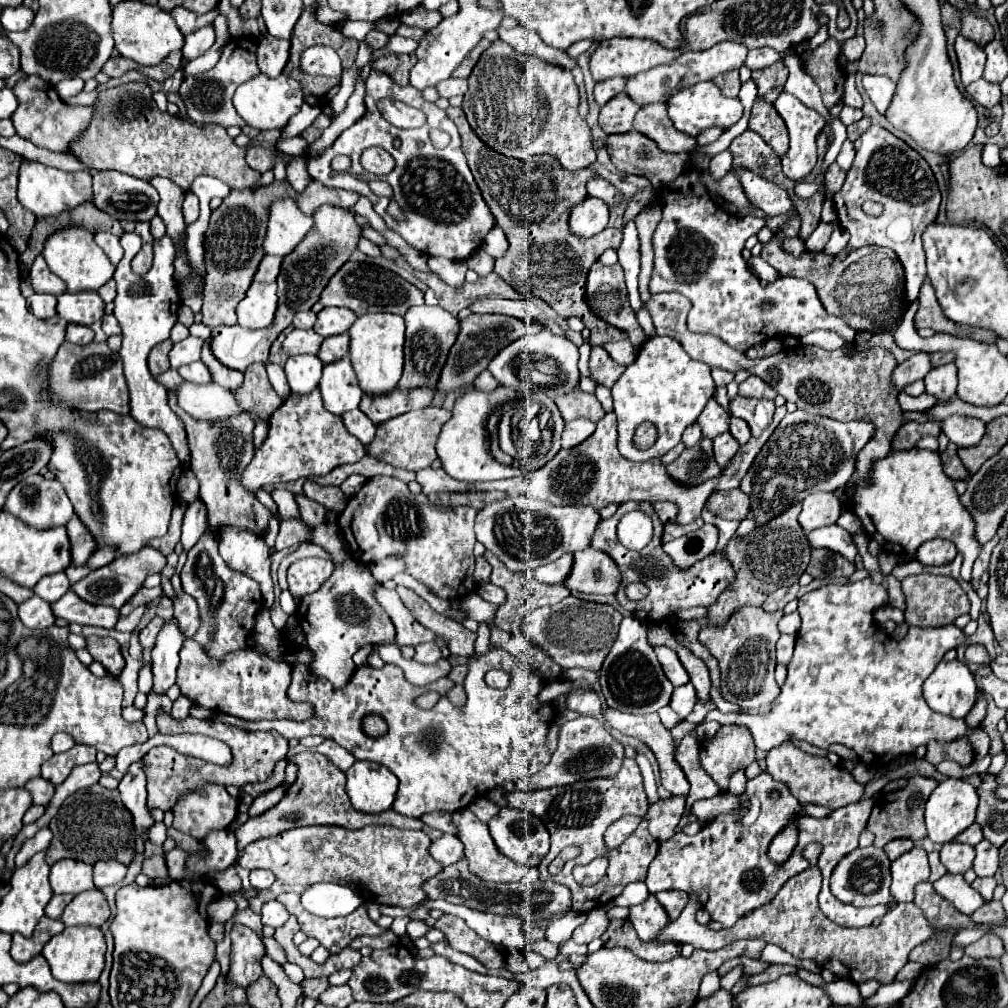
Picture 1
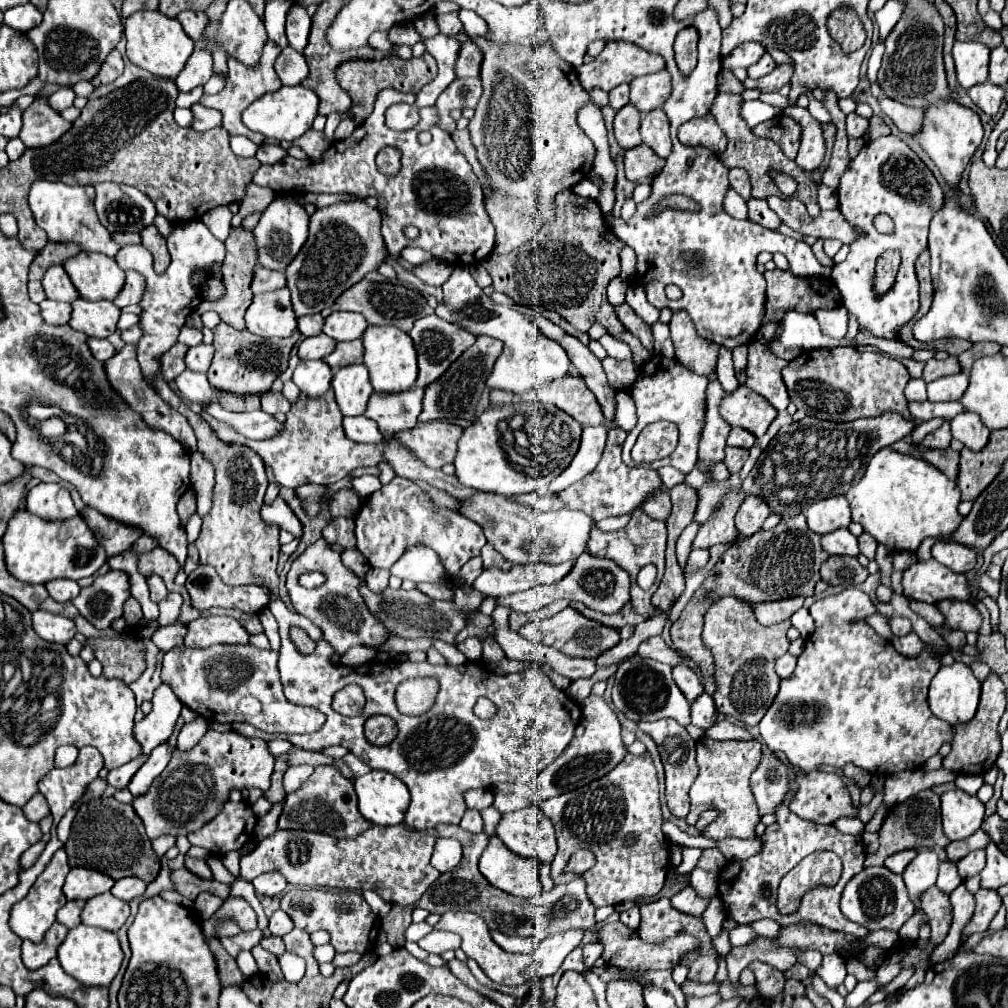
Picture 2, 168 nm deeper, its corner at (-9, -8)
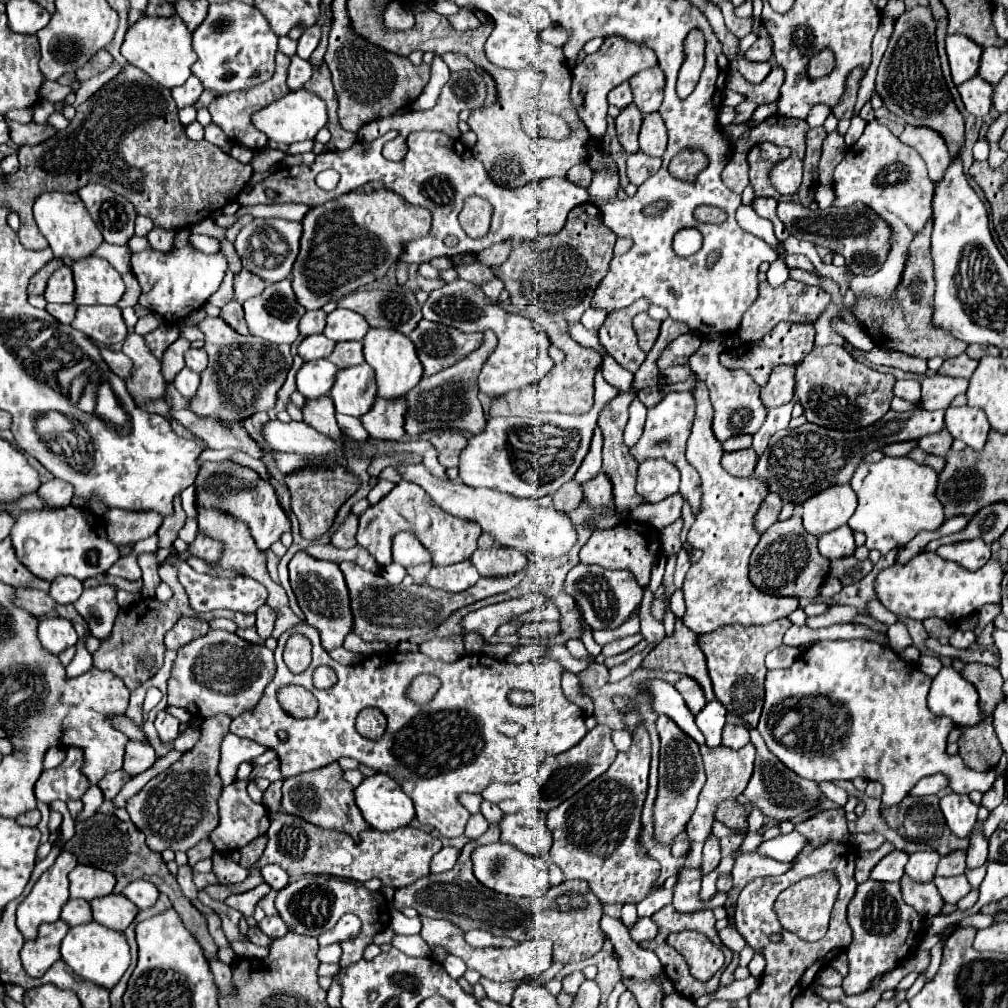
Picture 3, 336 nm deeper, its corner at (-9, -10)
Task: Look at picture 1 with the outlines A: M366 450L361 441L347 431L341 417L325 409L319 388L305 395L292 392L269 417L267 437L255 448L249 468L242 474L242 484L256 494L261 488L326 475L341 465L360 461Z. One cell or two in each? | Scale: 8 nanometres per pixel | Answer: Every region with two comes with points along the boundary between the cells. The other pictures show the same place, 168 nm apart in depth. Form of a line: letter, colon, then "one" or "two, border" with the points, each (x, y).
A: one

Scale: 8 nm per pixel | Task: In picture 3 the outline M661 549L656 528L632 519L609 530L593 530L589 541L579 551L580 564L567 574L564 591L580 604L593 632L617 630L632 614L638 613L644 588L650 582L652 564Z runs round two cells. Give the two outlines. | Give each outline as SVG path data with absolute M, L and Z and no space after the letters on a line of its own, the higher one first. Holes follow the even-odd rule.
M626 519L609 530L593 530L589 541L579 551L579 559L581 563L599 565L603 569L630 571L638 585L645 588L650 582L652 564L658 558L661 549L661 538L656 528L646 523Z
M581 563L569 571L564 593L571 595L580 604L585 621L593 629L617 630L632 614L638 613L644 596L644 588L638 585L632 572L603 569L599 565Z

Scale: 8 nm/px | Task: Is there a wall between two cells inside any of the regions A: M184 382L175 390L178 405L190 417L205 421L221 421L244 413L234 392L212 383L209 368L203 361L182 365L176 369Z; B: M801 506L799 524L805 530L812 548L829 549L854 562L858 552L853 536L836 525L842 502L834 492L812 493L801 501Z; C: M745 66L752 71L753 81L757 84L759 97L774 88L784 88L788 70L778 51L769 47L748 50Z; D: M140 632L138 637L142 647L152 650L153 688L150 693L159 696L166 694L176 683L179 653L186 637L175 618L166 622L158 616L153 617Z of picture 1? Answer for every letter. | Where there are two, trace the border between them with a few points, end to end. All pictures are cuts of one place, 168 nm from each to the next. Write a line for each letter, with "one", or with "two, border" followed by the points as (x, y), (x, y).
A: two, border (184, 381), (187, 380), (195, 384), (211, 382)
B: two, border (835, 524), (819, 526), (807, 534)
C: two, border (781, 60), (777, 59), (768, 66), (752, 71)
D: two, border (165, 621), (155, 637), (152, 650)

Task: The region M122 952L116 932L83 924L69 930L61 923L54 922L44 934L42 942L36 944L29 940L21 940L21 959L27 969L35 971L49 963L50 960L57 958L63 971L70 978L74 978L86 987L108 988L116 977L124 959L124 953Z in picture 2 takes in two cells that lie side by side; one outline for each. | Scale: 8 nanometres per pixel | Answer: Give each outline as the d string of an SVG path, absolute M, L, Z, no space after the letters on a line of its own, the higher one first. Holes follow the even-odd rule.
M54 922L44 934L42 942L36 944L21 940L21 959L27 969L35 971L57 958L57 950L68 936L69 929L61 923Z
M77 925L69 930L68 936L57 950L57 961L70 978L82 983L86 987L107 987L111 985L120 964L124 959L120 942L116 932L105 931L96 927Z

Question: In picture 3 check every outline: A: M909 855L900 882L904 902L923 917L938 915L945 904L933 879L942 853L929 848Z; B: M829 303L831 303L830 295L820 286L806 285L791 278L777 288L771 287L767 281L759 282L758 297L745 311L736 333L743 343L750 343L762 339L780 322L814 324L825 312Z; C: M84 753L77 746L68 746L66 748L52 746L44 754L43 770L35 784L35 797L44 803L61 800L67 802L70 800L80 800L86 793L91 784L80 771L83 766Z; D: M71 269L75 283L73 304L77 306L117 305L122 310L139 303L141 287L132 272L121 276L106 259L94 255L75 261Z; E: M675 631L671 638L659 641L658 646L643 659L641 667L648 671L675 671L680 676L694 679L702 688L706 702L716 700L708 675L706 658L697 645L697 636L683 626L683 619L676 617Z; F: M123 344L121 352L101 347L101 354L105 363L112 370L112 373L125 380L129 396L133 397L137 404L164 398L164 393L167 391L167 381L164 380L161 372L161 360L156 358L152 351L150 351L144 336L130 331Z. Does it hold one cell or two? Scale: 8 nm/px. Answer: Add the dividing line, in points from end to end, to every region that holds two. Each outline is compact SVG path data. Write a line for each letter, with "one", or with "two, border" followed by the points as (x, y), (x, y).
A: two, border (904, 874), (915, 880), (932, 881)
B: one
C: two, border (65, 748), (63, 759), (56, 766), (43, 770)
D: two, border (121, 276), (124, 292), (117, 304)
E: one
F: two, border (121, 352), (132, 362), (131, 374), (125, 380)

